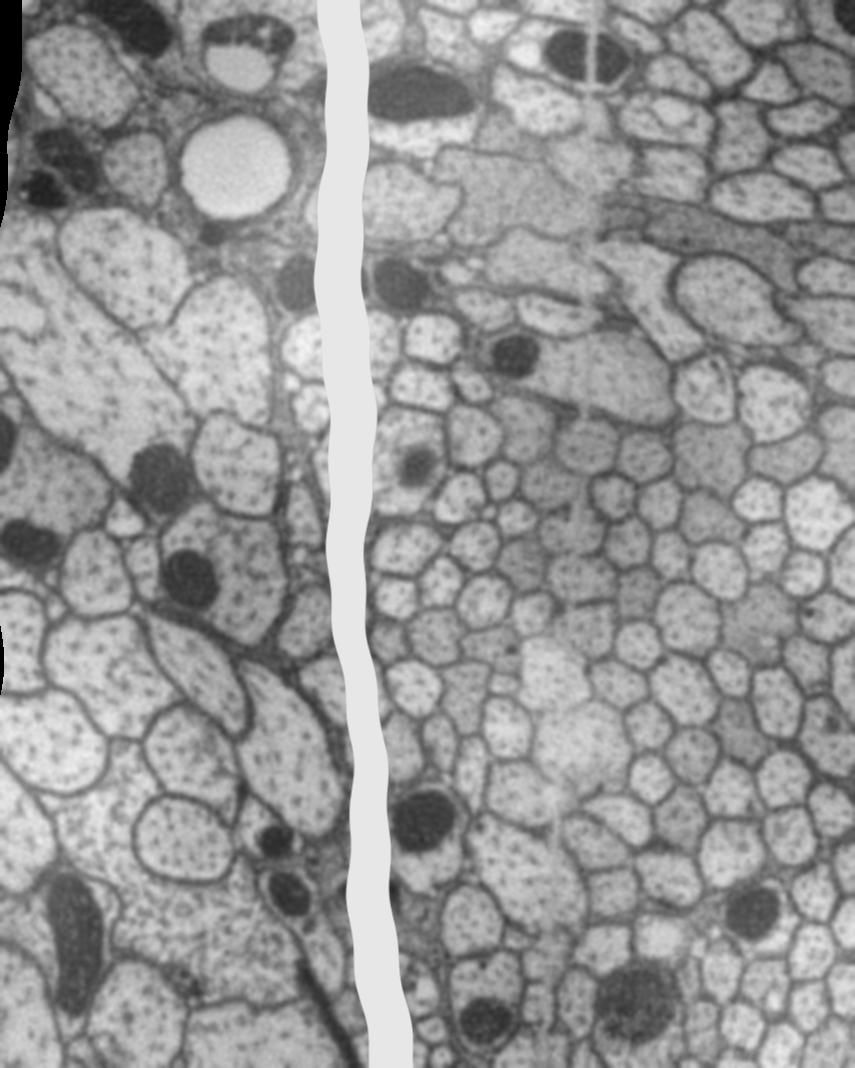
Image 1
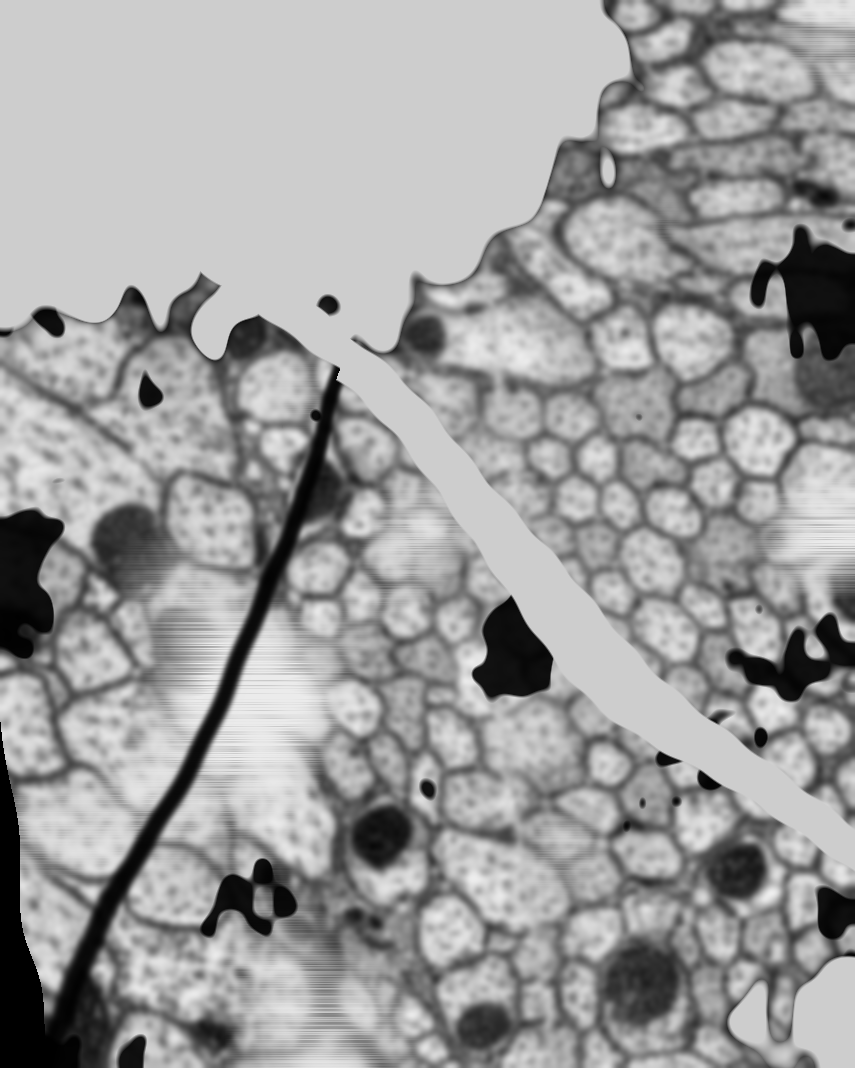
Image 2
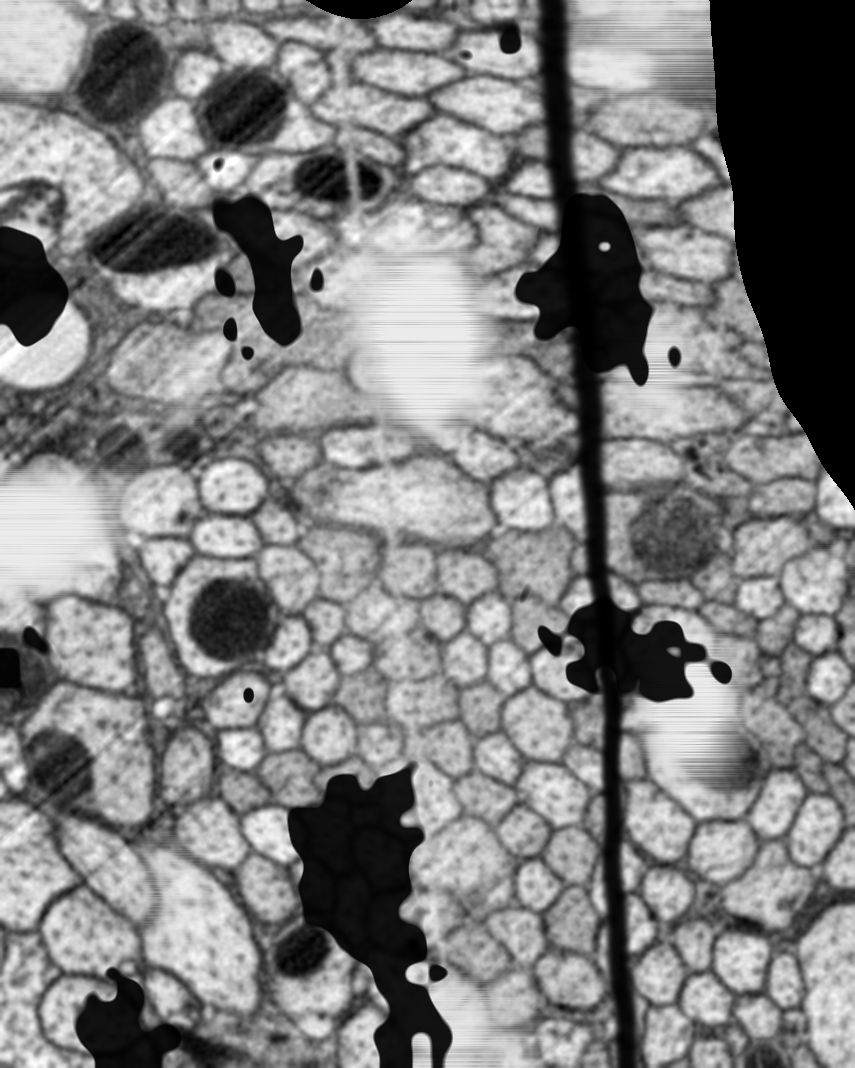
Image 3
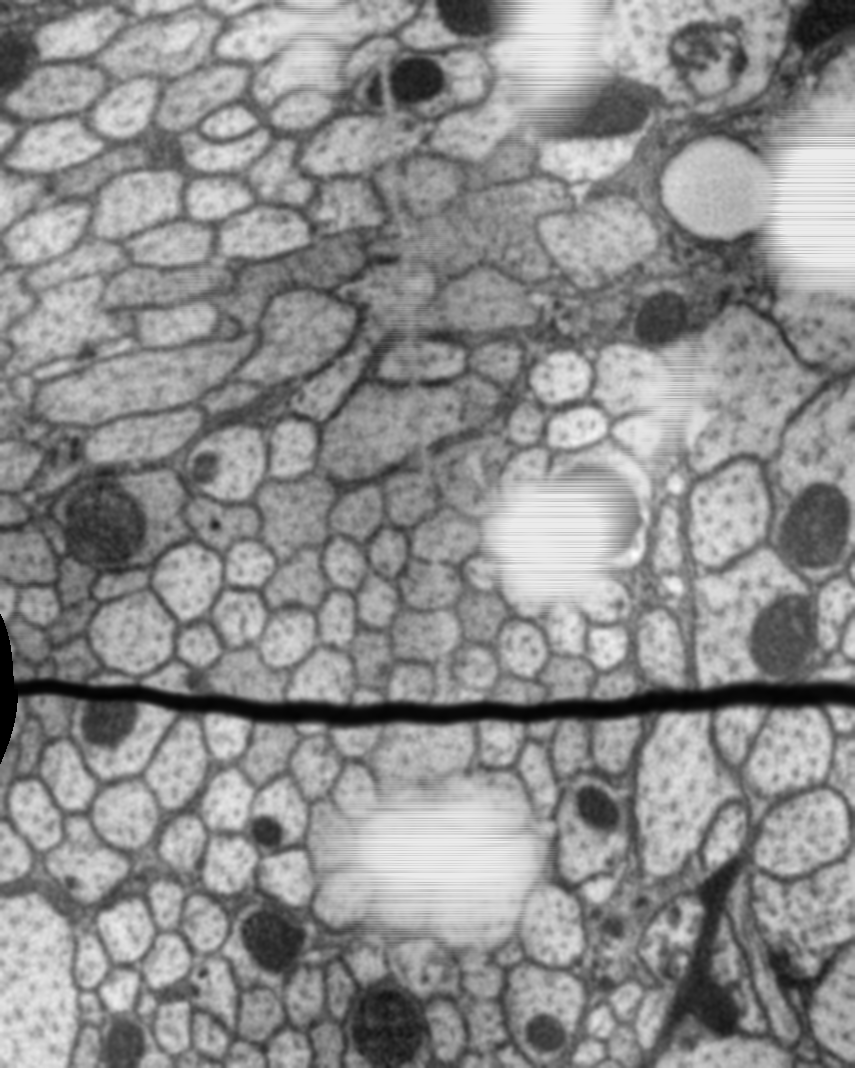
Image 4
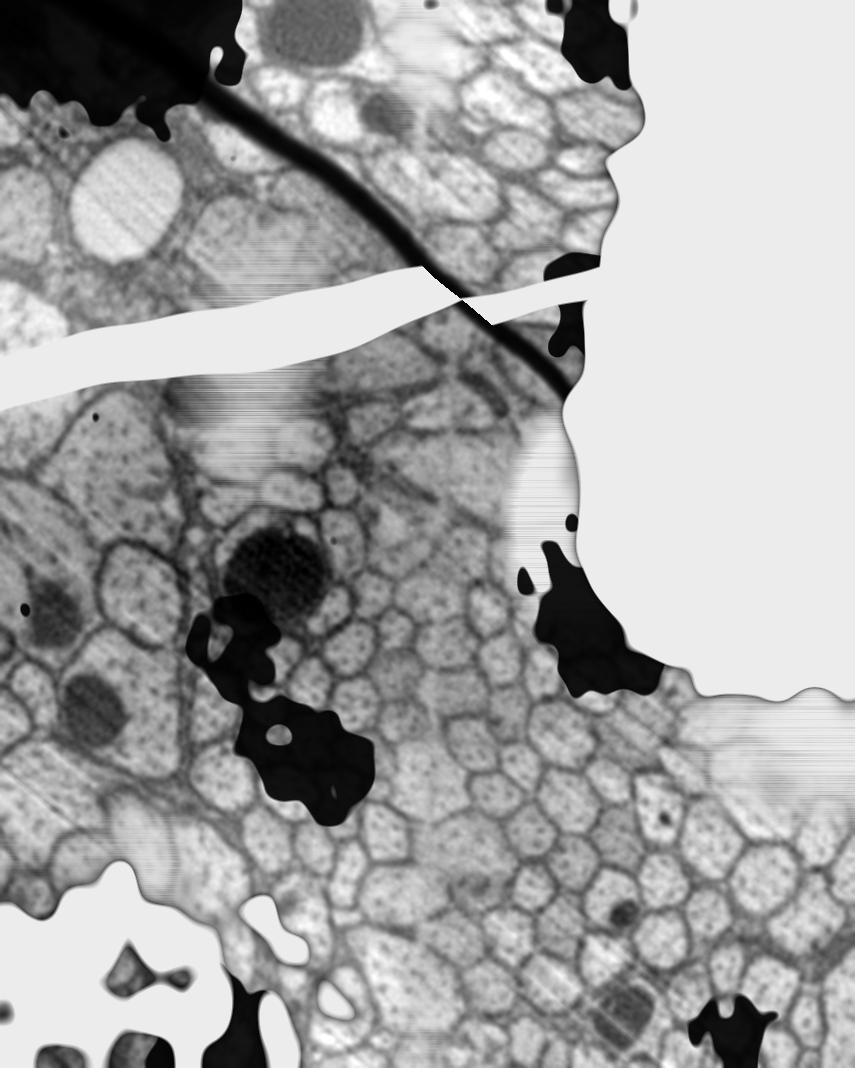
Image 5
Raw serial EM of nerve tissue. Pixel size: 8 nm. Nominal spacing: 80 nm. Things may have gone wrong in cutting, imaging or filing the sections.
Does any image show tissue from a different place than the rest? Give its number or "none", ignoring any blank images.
none

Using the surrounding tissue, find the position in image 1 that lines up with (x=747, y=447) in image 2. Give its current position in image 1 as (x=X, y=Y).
(x=809, y=519)

